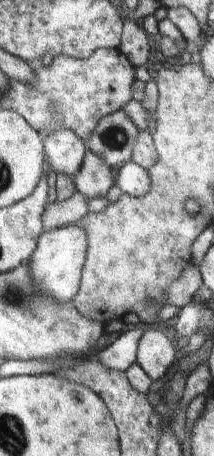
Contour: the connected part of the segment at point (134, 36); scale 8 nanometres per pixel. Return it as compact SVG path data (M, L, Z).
M128 18L122 21L120 45L117 50L125 56L132 66L144 66L149 58L149 44L145 31L134 23L135 20Z

